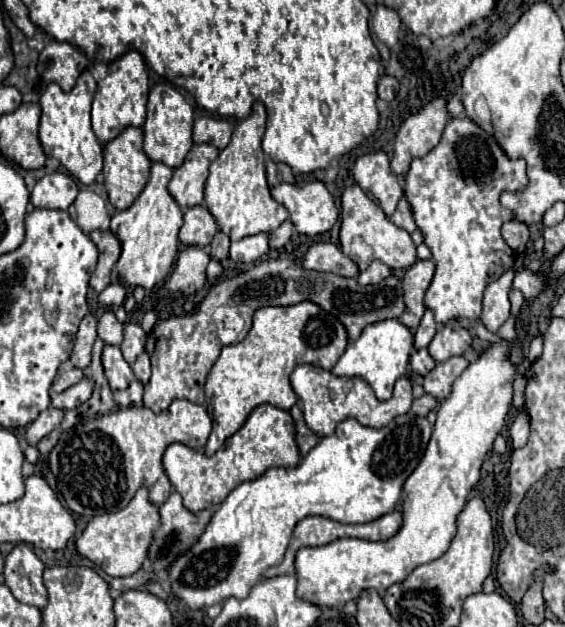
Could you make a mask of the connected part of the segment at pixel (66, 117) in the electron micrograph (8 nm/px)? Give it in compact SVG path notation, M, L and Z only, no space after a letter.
M90 72L80 74L76 86L70 92L64 92L60 86L46 86L40 96L40 142L46 156L54 156L60 164L82 184L92 184L102 170L102 146L90 126L90 104L96 92L96 80Z

